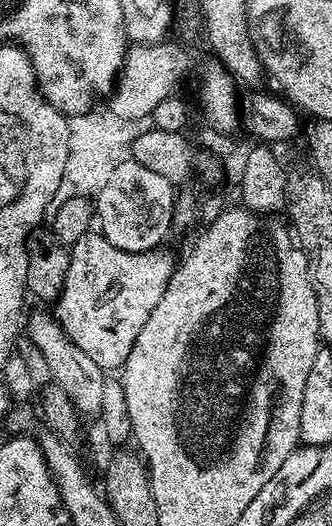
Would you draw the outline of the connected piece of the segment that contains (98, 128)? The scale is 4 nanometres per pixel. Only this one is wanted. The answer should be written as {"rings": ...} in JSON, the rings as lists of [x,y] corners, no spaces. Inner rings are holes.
{"rings":[[[90,110],[68,119],[68,158],[65,167],[66,180],[72,182],[78,195],[95,196],[107,184],[115,167],[128,159],[134,139],[141,126],[138,121],[119,118],[113,112]]]}

